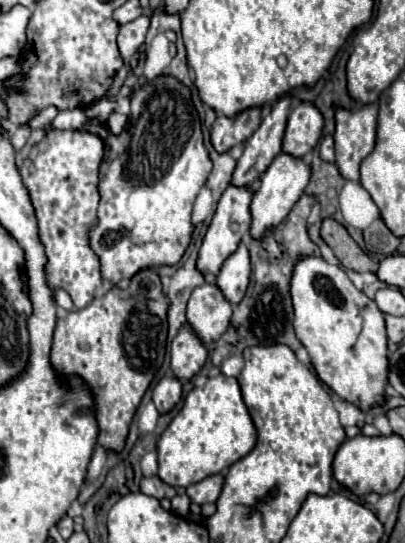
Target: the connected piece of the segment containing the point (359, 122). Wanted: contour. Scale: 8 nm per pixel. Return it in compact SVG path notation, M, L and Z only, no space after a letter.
M366 104L356 110L336 106L336 166L346 180L360 178L358 166L372 152L376 142L376 116L378 104Z

